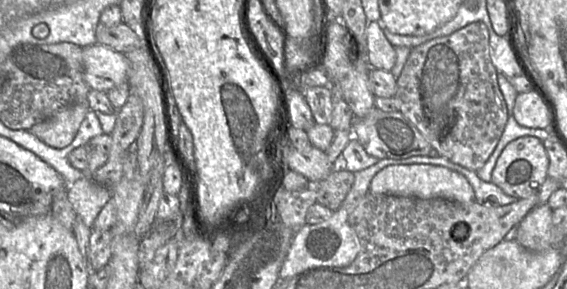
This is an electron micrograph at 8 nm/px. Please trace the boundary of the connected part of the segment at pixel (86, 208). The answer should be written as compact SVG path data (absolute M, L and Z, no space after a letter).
M84 177L67 185L67 196L76 215L91 228L99 212L111 198L111 190Z

